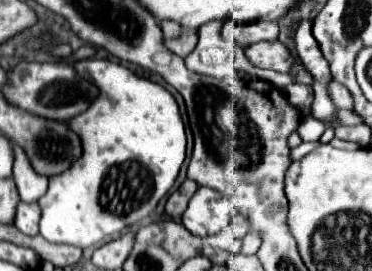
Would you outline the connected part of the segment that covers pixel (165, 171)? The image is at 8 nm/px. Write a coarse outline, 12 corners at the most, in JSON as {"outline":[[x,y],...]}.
{"outline":[[87,58],[81,162],[39,198],[81,250],[151,216],[185,160],[175,98]]}

